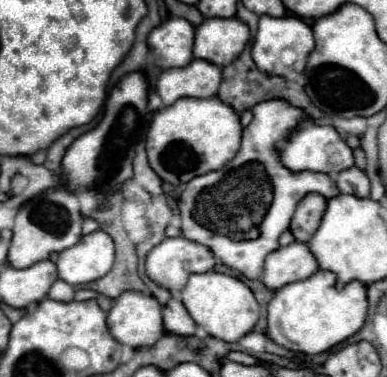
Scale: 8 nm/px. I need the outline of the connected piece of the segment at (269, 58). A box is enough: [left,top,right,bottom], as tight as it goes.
[251,16,315,76]

